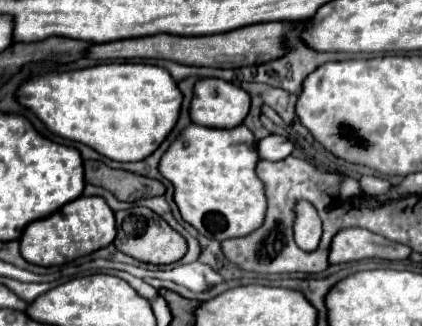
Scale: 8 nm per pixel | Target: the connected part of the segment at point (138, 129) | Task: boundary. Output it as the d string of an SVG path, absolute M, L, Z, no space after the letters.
M105 63L77 71L33 75L17 89L17 101L51 133L89 145L113 161L141 161L151 155L173 129L181 91L171 75L147 63Z

